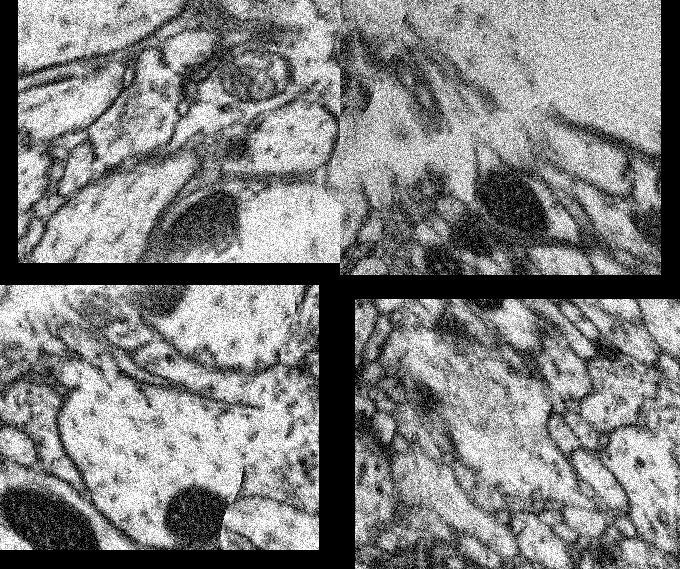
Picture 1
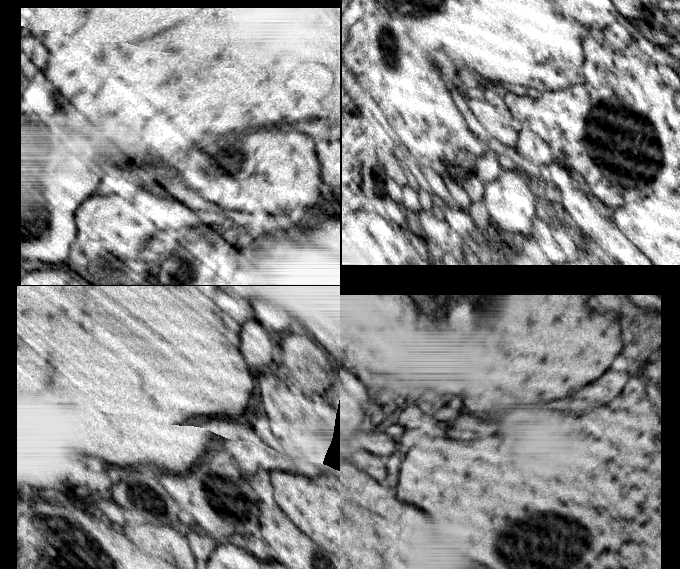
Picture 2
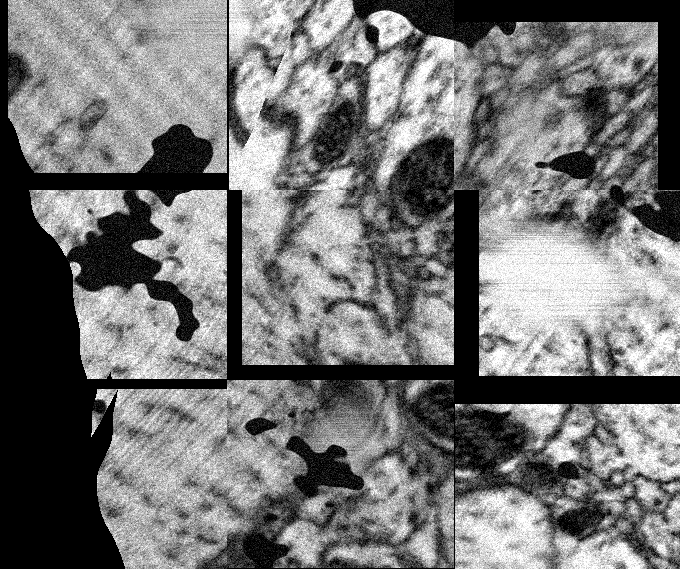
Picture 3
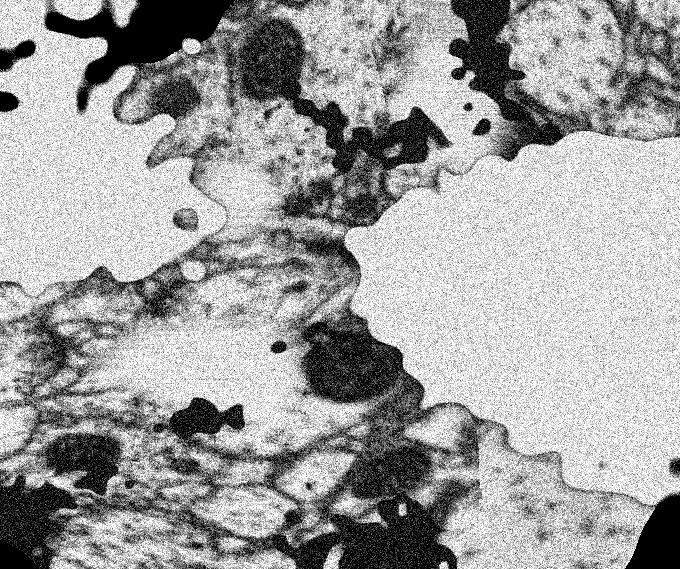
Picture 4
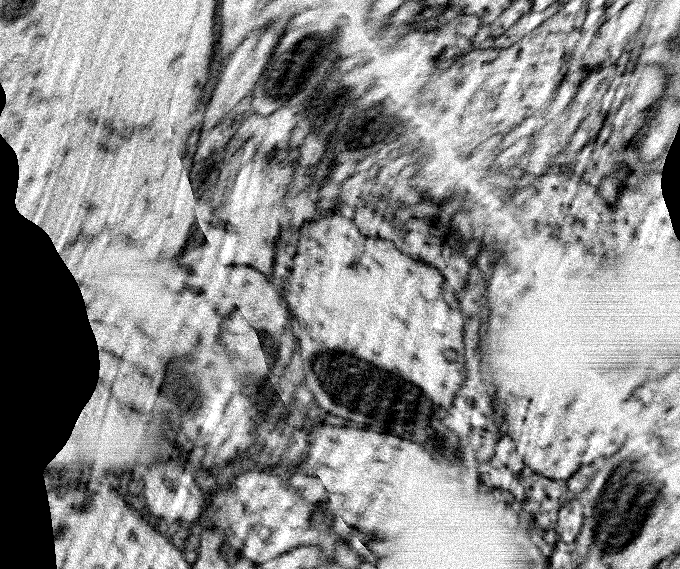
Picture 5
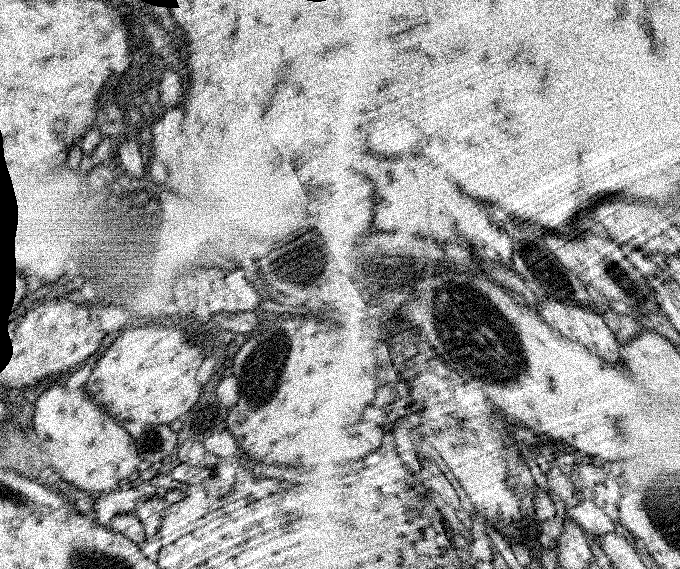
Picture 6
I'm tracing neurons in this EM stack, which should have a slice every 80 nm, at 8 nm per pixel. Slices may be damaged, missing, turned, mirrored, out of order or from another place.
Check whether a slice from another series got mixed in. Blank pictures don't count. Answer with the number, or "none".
none

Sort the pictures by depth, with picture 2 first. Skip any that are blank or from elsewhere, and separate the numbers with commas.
2, 6, 3, 4, 5, 1

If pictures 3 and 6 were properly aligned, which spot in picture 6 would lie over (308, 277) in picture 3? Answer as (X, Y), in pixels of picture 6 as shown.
(404, 170)

